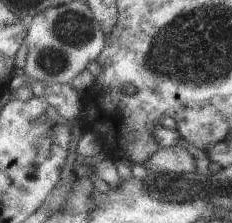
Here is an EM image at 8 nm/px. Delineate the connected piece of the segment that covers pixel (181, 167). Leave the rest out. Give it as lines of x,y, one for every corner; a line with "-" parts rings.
177,145
159,147
148,160
142,162
148,172
155,175
162,173
184,174
196,172
196,160
190,148
183,149

